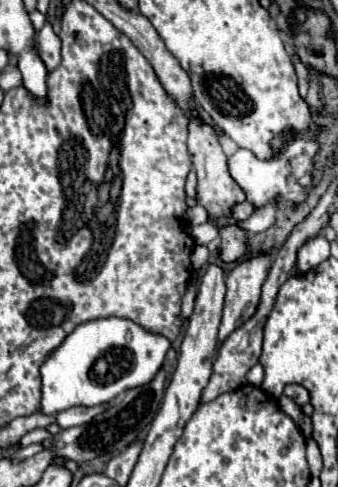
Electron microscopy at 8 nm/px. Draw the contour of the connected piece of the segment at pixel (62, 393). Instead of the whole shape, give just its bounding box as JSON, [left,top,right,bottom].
[40,317,168,415]

